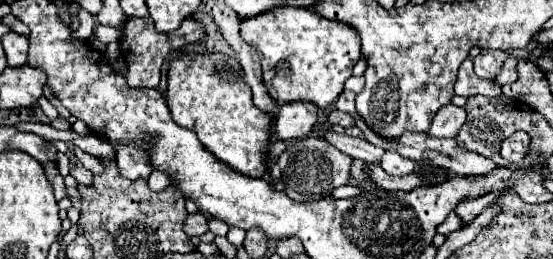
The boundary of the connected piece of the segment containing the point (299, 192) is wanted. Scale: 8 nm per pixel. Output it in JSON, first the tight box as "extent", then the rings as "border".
{"extent":[278,135,352,201],"border":[[[314,135],[286,143],[286,151],[278,157],[284,193],[296,201],[328,197],[336,187],[346,185],[350,181],[350,165],[352,165],[350,155],[332,147],[326,139]]]}

